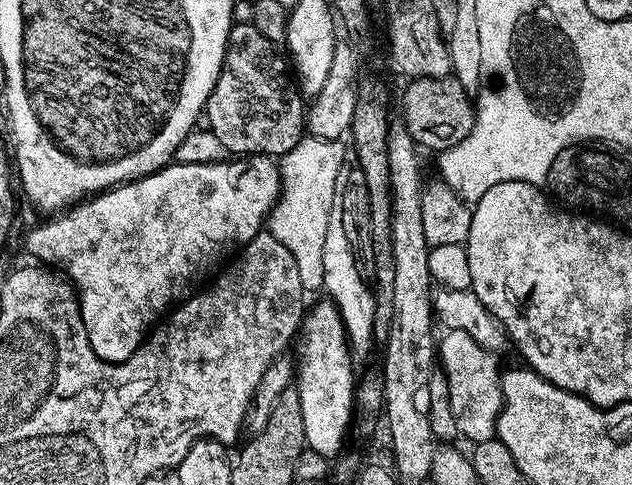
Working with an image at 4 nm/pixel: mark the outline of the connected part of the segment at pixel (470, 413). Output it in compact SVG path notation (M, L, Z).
M446 330L441 335L436 346L436 354L440 359L440 370L445 374L448 390L451 392L452 412L455 413L456 424L463 439L467 438L470 444L487 442L498 432L498 414L502 410L502 374L498 370L499 355L493 350L484 348L463 330Z

